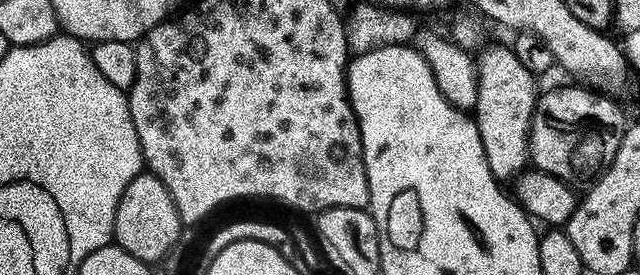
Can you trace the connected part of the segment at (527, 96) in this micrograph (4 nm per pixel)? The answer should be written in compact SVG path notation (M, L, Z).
M492 44L481 47L476 61L476 107L474 119L482 138L482 150L490 170L501 182L511 181L529 163L528 127L538 95L537 77L518 62L511 47Z

